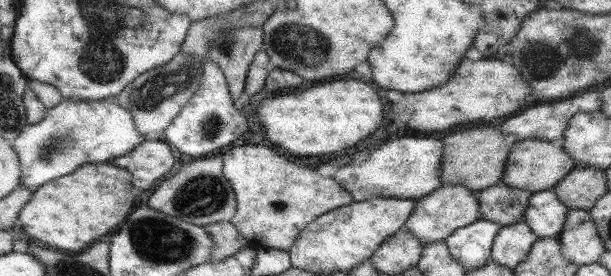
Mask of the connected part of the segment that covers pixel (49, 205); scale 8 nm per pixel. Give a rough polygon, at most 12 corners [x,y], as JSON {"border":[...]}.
{"border":[[78,166],[32,192],[20,230],[78,252],[132,209],[130,175]]}

